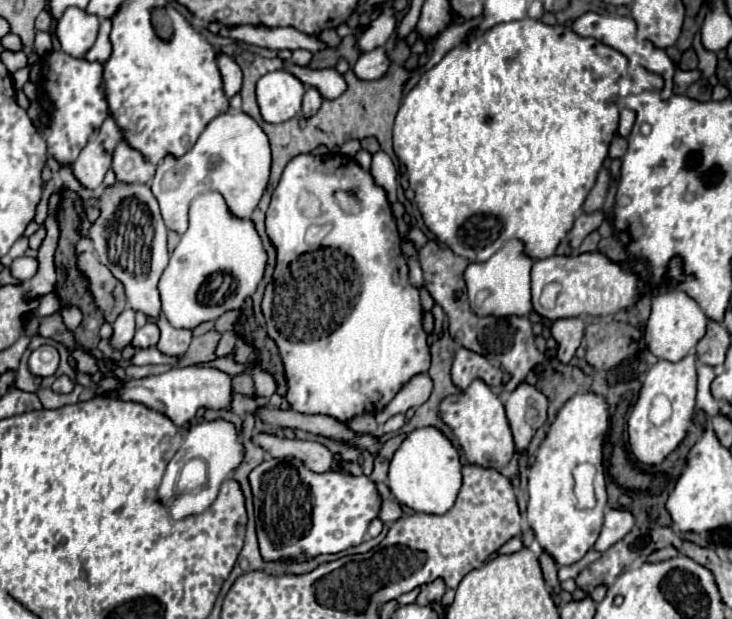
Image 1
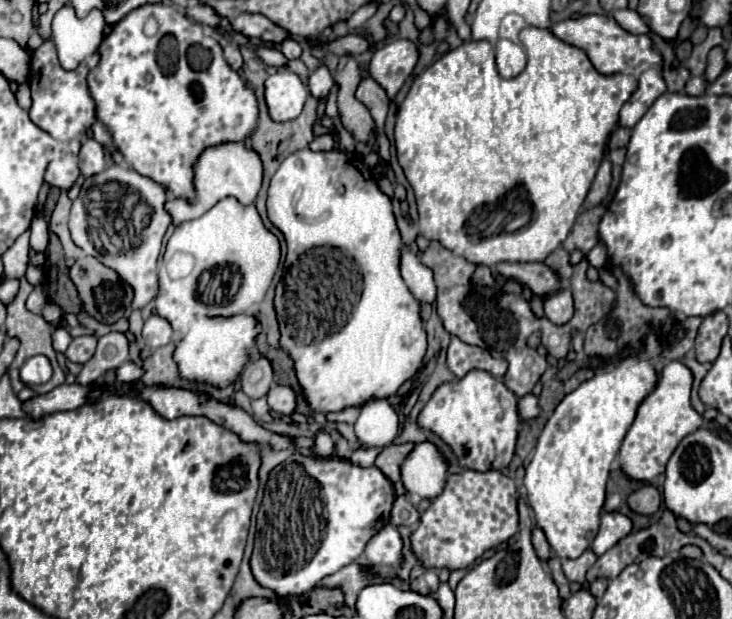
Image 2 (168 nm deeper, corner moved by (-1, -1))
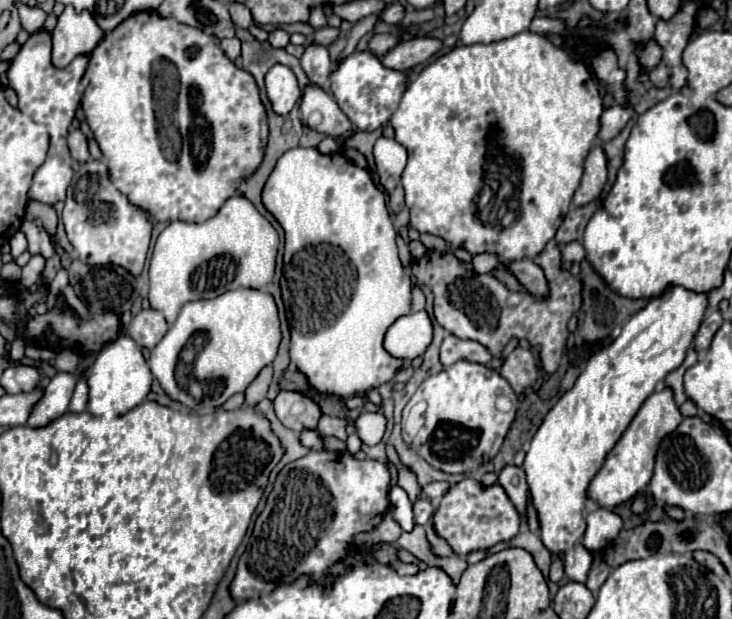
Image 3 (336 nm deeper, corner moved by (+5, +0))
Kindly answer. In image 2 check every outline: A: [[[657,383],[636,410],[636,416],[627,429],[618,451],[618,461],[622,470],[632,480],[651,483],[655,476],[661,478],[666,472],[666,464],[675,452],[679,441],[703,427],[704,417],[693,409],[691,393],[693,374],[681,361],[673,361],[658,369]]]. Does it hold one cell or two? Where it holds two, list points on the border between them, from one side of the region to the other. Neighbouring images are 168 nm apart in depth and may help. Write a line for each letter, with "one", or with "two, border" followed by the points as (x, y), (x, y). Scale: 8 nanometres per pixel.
A: one

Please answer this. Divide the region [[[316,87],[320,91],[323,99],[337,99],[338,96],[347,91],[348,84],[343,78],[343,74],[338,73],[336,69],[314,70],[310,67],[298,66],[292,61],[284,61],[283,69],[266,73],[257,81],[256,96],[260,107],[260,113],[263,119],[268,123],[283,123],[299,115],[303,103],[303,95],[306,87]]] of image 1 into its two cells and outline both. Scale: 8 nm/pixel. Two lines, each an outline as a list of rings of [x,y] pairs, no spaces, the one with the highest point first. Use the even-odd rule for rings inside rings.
[[[288,60],[284,61],[283,68],[298,78],[304,86],[316,87],[323,99],[337,99],[338,96],[347,91],[346,80],[343,78],[343,74],[338,73],[336,69],[314,70],[308,66],[298,66]]]
[[[284,68],[263,75],[255,89],[263,119],[277,124],[299,115],[305,91],[306,86]]]

